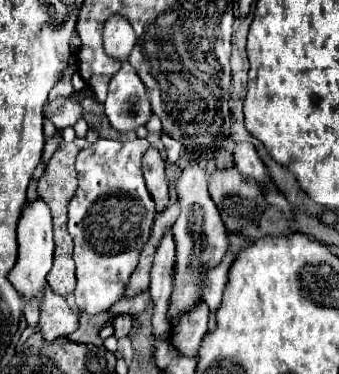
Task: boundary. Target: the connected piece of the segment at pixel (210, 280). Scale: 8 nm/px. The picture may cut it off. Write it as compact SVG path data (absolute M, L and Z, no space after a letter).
M227 253L217 267L213 267L207 273L201 275L201 287L203 287L201 299L209 305L211 312L208 321L209 332L215 330L215 311L217 311L217 307L221 303L221 295L223 295L223 289L225 289L225 283L227 283L227 271L229 271L233 259L235 259L235 255L233 253Z

